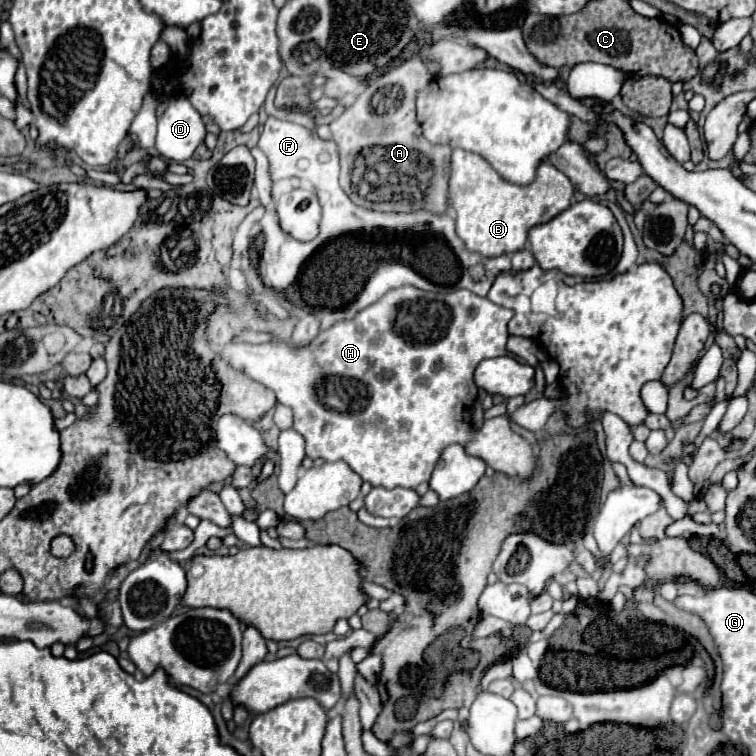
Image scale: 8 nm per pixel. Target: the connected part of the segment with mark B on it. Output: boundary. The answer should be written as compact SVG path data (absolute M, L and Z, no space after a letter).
M455 149L451 155L449 199L457 213L457 235L463 239L469 251L477 251L485 257L523 249L527 243L527 231L533 225L547 223L567 209L571 205L571 197L571 179L545 161L537 167L533 183L515 185L501 179L481 155L463 149Z

